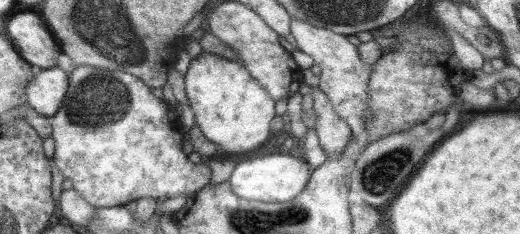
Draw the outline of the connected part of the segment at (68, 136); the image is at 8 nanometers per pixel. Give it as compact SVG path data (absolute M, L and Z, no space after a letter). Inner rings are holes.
M76 66L69 75L69 87L66 93L63 105L56 111L52 117L52 134L51 137L55 140L55 153L53 158L55 163L51 161L51 166L56 166L62 175L73 183L73 189L77 190L92 206L96 208L110 208L111 206L124 206L133 200L138 200L140 197L159 197L166 196L171 198L174 196L186 194L187 198L194 193L197 193L201 188L204 188L211 182L212 170L203 163L192 163L182 149L182 142L187 137L186 132L181 126L179 115L174 111L169 103L164 99L158 98L152 93L152 88L137 76L121 70L108 70L104 68L96 68L95 66Z

